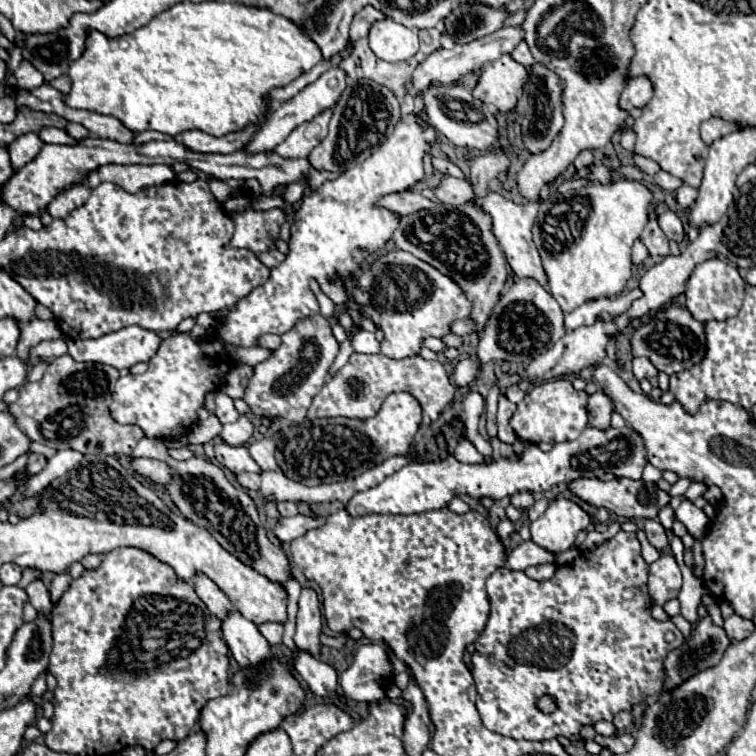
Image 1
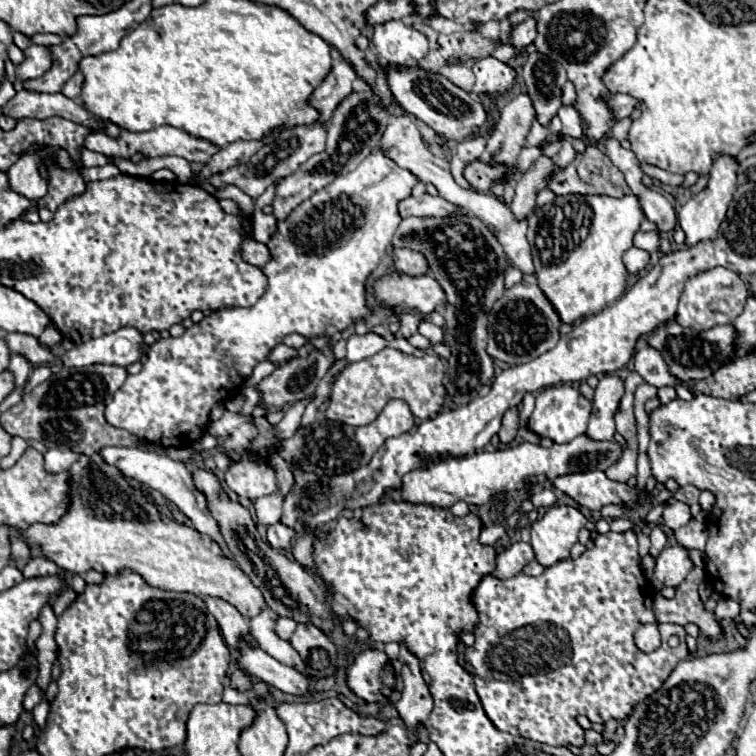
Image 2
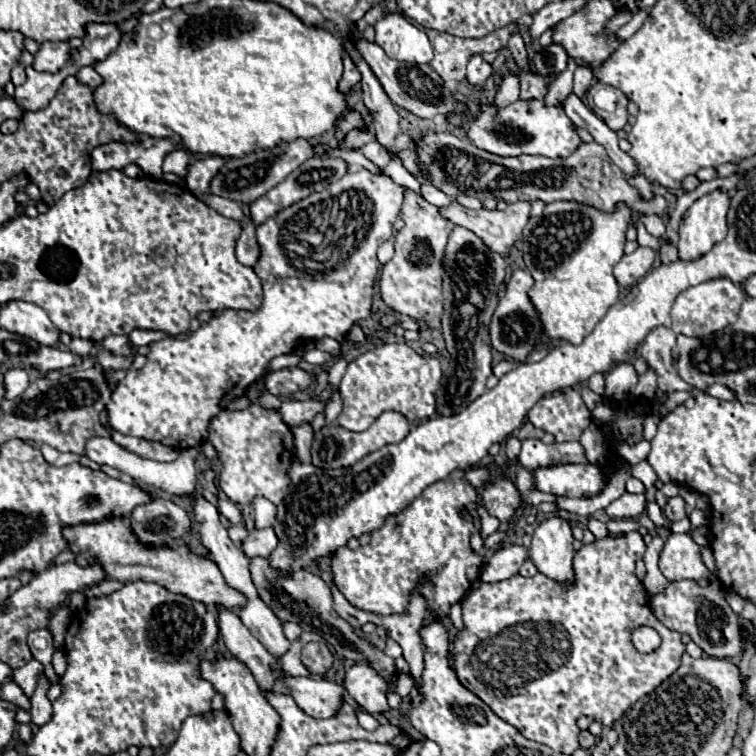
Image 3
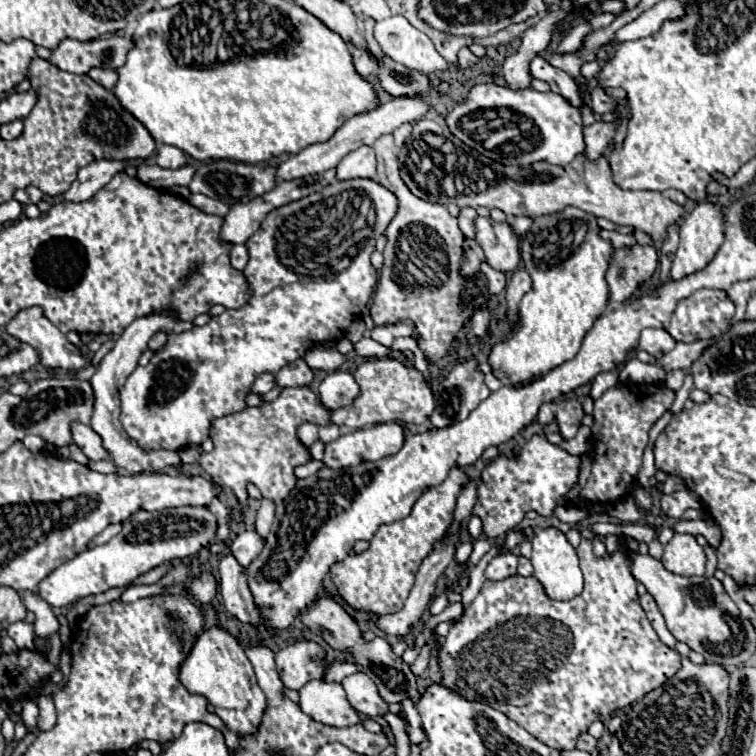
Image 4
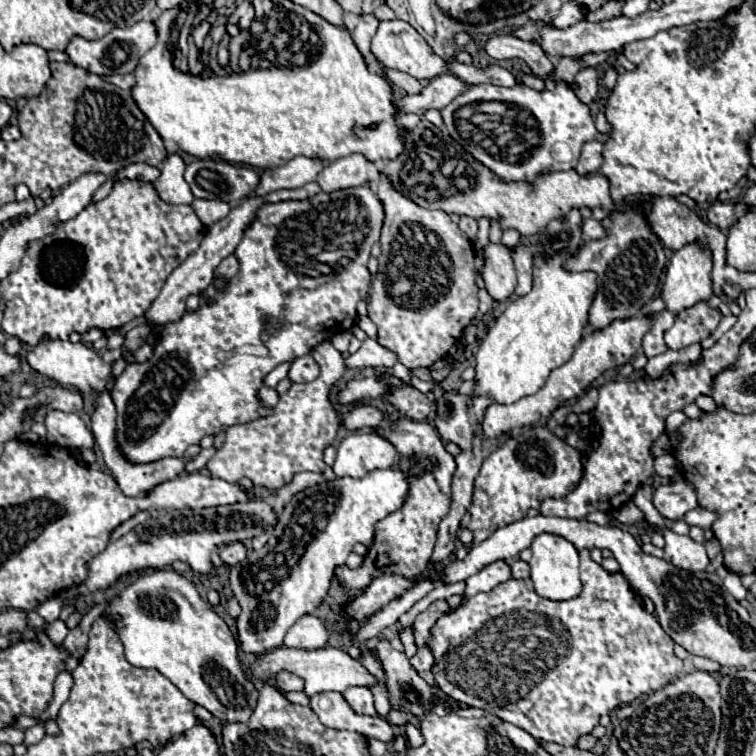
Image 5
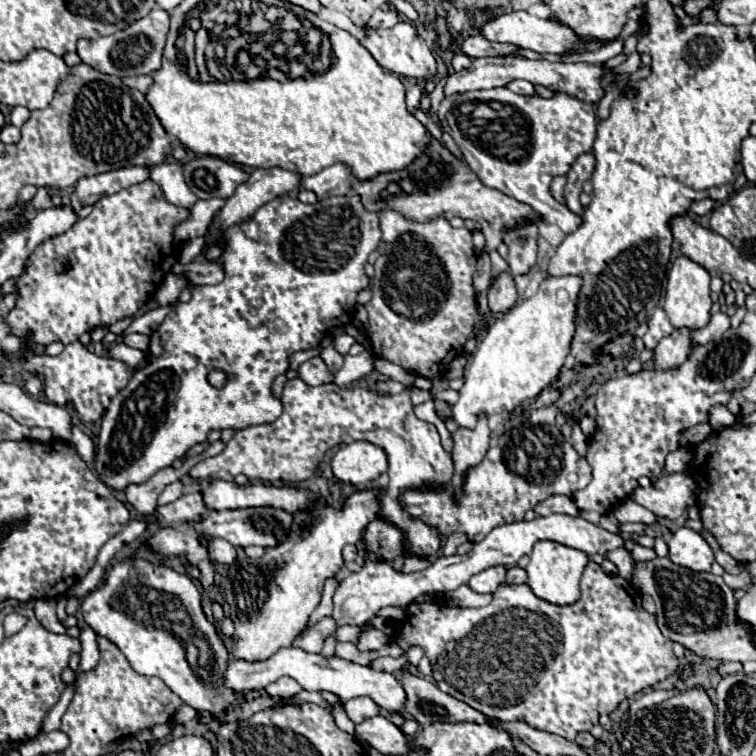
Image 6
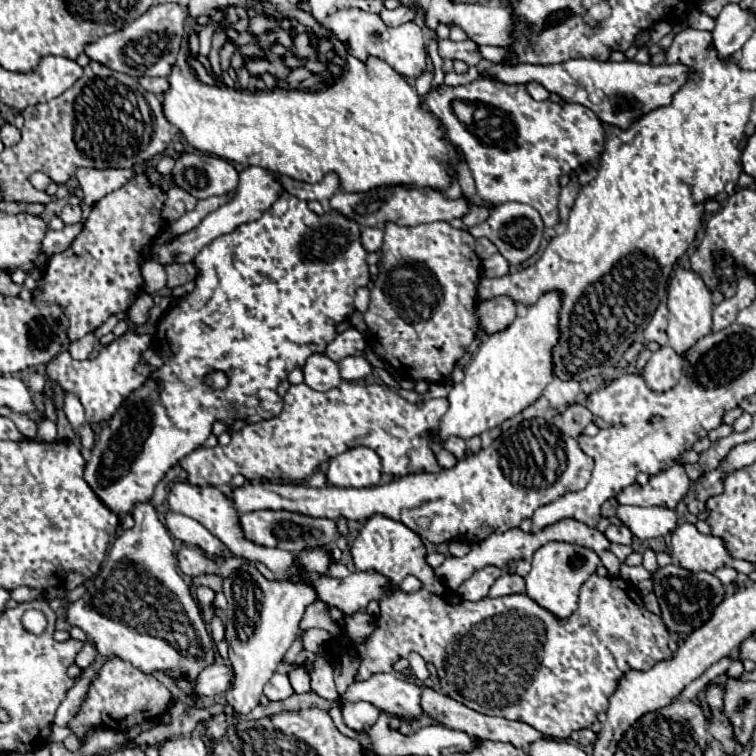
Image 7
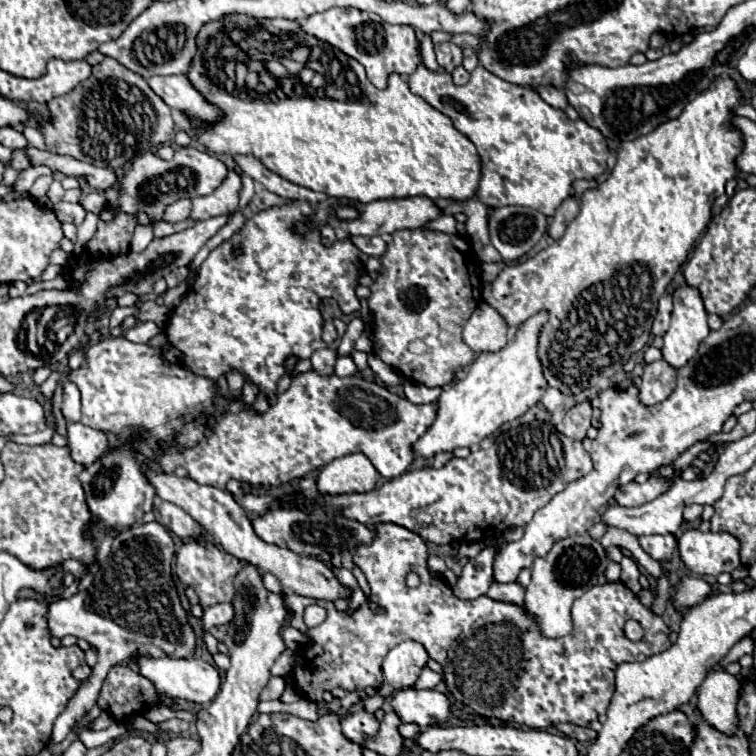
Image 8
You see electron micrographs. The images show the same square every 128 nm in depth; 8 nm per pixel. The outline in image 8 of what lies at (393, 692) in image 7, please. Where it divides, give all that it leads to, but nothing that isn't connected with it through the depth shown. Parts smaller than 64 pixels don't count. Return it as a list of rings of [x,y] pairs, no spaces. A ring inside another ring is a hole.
[[[408,688],[408,690],[394,692],[392,708],[402,718],[402,722],[416,722],[424,730],[424,728],[430,726],[430,722],[432,722],[432,726],[446,724],[452,718],[452,708],[454,706],[448,700],[448,696],[438,692],[438,690],[414,690],[414,688]]]

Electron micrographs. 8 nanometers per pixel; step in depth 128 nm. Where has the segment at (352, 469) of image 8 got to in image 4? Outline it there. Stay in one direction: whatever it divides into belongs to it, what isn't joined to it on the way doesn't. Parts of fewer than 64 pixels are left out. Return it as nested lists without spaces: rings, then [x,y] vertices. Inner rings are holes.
[[[380,424],[362,428],[340,436],[336,442],[326,444],[324,464],[328,468],[350,468],[360,462],[376,462],[394,456],[404,444],[400,424]]]

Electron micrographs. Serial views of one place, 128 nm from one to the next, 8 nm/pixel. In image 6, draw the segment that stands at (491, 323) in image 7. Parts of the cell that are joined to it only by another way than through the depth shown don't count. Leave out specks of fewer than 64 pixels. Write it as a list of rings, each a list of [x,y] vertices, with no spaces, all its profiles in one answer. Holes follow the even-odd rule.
[[[500,274],[488,292],[488,306],[492,314],[504,314],[512,310],[516,306],[516,300],[518,300],[518,292],[516,292],[512,276]]]

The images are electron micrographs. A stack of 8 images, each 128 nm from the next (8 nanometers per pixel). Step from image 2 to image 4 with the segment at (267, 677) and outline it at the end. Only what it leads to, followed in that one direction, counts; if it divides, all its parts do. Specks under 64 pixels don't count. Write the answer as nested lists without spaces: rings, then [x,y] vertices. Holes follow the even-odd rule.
[[[324,680],[308,682],[300,690],[300,706],[310,718],[326,726],[346,728],[362,722],[360,714],[346,700],[342,684],[324,684]]]

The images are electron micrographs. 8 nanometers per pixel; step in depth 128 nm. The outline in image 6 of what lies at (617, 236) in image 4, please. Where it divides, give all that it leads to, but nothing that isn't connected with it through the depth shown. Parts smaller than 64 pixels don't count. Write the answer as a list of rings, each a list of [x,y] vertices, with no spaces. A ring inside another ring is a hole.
[[[490,88],[490,90],[476,90],[476,92],[448,96],[446,104],[442,104],[438,110],[438,118],[444,132],[448,132],[456,140],[456,144],[464,154],[466,164],[480,178],[484,186],[496,188],[506,196],[512,196],[518,202],[528,204],[544,224],[556,224],[566,234],[572,232],[576,224],[580,224],[578,214],[570,212],[564,204],[554,200],[554,196],[550,194],[550,184],[554,176],[566,174],[580,154],[592,152],[592,144],[596,140],[596,126],[598,126],[592,104],[584,104],[582,100],[572,100],[570,96],[564,94],[556,94],[554,98],[546,100],[540,96],[520,96],[508,88]],[[464,100],[476,100],[476,102],[496,100],[502,102],[504,106],[516,108],[524,116],[524,120],[512,120],[512,128],[516,128],[512,130],[512,138],[480,140],[480,144],[476,144],[474,140],[460,140],[460,128],[456,124],[454,110]]]

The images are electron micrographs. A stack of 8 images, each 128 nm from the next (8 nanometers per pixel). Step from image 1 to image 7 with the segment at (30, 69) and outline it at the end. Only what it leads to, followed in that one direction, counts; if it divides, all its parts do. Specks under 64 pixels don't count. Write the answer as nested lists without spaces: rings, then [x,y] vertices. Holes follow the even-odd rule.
[[[154,4],[148,12],[136,18],[132,24],[116,34],[108,34],[84,50],[90,60],[106,64],[116,72],[124,72],[134,78],[142,76],[168,76],[176,64],[180,44],[184,38],[184,22],[188,18],[188,8],[182,4]]]

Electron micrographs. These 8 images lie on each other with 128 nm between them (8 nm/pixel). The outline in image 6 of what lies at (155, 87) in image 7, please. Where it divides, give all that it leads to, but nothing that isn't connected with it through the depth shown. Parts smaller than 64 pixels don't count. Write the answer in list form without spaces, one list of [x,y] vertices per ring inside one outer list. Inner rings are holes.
[[[134,76],[134,78],[122,78],[122,80],[124,80],[124,84],[128,84],[130,88],[136,88],[136,90],[140,90],[140,92],[144,92],[144,94],[146,94],[146,90],[150,88],[150,84],[154,82],[152,76]]]

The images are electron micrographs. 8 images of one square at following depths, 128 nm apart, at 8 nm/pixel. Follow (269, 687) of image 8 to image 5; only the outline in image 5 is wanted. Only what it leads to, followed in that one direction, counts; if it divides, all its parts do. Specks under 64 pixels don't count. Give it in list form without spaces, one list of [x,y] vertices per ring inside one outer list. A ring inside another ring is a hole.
[[[278,672],[274,678],[274,684],[280,692],[292,692],[292,690],[304,690],[304,682],[298,676],[292,676],[290,672]]]

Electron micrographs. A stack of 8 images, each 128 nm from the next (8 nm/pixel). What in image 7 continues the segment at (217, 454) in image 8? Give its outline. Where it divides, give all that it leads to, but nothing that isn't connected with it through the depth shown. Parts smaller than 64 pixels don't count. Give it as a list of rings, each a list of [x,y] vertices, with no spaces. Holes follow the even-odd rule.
[[[128,330],[120,338],[116,338],[112,344],[102,346],[94,358],[88,358],[84,362],[72,360],[68,352],[60,352],[60,356],[56,356],[56,360],[48,364],[48,376],[64,392],[78,394],[86,410],[88,424],[108,422],[116,414],[116,410],[122,406],[122,402],[134,390],[138,390],[148,378],[152,378],[154,368],[142,360],[142,352],[150,348],[153,343],[151,336],[134,334],[132,330]],[[342,380],[338,388],[332,388],[328,392],[312,390],[306,384],[290,386],[290,390],[284,396],[284,408],[278,416],[270,420],[262,420],[256,424],[246,424],[242,430],[232,434],[232,440],[228,446],[214,446],[214,448],[196,448],[192,454],[182,458],[178,466],[182,466],[188,472],[190,484],[210,484],[210,486],[224,486],[232,480],[232,476],[242,474],[246,480],[284,480],[284,482],[296,482],[306,480],[314,474],[314,470],[326,462],[336,458],[338,454],[354,448],[354,446],[366,446],[372,448],[380,460],[382,460],[382,472],[392,476],[406,476],[416,470],[440,470],[436,464],[436,458],[430,450],[430,434],[436,432],[440,416],[448,410],[446,398],[426,400],[420,404],[410,404],[404,400],[398,392],[394,392],[388,386],[380,384],[360,384],[360,382],[348,382]]]

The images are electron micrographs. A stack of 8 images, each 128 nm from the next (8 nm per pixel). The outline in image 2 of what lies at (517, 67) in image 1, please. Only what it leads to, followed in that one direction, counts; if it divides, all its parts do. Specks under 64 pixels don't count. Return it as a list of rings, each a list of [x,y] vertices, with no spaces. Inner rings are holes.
[[[492,56],[478,60],[472,66],[472,70],[476,74],[476,84],[474,84],[472,92],[476,92],[476,94],[482,94],[482,92],[502,94],[502,92],[512,88],[512,82],[516,76],[516,72],[508,64],[496,60]]]

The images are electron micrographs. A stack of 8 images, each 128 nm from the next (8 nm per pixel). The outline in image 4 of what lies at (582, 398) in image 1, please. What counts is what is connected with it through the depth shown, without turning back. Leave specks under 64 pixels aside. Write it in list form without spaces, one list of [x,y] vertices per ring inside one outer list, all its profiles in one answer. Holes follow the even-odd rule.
[[[564,400],[564,402],[550,402],[544,404],[538,412],[538,422],[548,424],[548,422],[558,422],[560,434],[564,440],[570,440],[578,428],[580,428],[580,418],[584,416],[582,406],[578,400]]]

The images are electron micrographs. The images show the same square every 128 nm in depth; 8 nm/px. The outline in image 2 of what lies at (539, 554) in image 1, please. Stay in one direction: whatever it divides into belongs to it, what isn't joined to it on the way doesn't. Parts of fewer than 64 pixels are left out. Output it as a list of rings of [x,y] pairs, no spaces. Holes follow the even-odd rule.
[[[516,542],[496,556],[496,570],[492,572],[492,576],[500,578],[500,580],[512,578],[518,572],[522,572],[522,568],[532,560],[534,560],[534,552],[532,552],[530,544]]]

